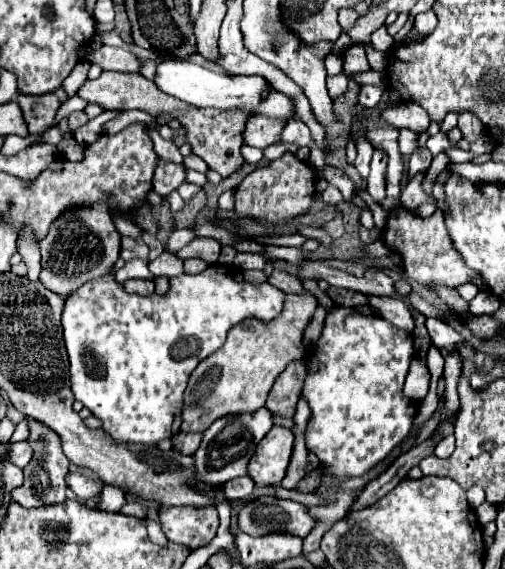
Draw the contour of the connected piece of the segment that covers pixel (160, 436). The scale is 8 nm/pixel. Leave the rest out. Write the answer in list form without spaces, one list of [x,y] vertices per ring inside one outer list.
[[[208,266],[194,276],[170,278],[170,292],[166,296],[126,294],[112,274],[90,280],[66,298],[62,312],[72,394],[102,420],[102,430],[110,440],[118,444],[158,444],[180,432],[182,396],[192,370],[226,342],[232,326],[248,316],[268,322],[280,314],[282,302],[282,290],[268,284],[250,284],[234,266]]]

